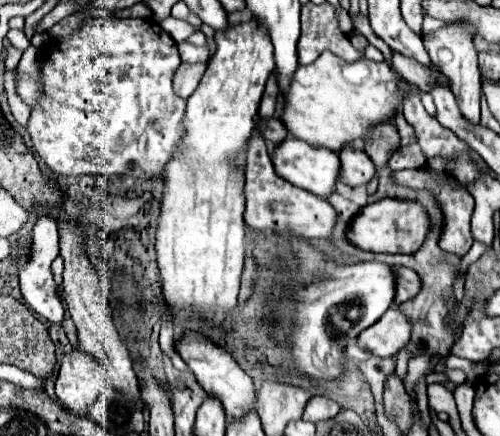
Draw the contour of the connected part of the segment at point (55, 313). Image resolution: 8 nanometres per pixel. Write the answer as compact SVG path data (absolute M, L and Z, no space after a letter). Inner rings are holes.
M41 213L33 225L33 243L31 243L31 259L21 265L19 269L19 287L21 287L21 295L27 301L27 305L41 315L43 319L47 319L53 325L63 325L65 321L65 307L63 301L55 295L55 283L53 283L53 275L51 275L51 261L59 255L59 247L57 247L59 235L57 235L57 221L47 215Z

